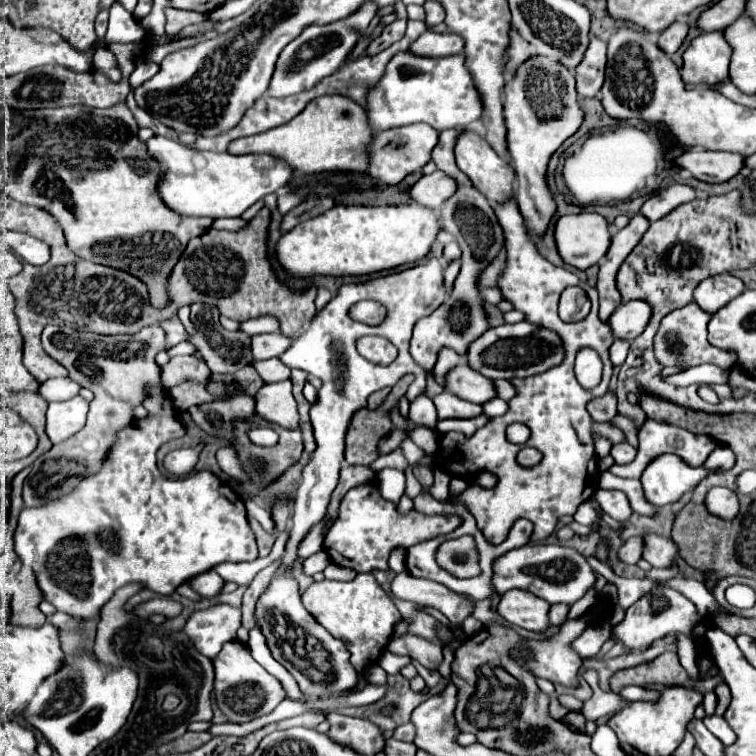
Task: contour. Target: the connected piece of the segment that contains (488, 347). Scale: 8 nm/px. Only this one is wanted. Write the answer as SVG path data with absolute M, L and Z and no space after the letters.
M529 322L519 324L503 324L489 328L485 334L481 334L475 342L467 348L467 364L481 372L487 378L527 378L539 372L549 370L549 366L555 366L561 362L561 340L551 330L541 330L539 326L529 326Z

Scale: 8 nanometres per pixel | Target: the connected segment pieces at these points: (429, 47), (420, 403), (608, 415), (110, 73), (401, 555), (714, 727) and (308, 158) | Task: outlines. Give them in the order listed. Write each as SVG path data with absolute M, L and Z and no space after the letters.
M423 32L411 46L409 52L415 56L425 56L425 58L443 58L443 56L453 56L463 50L463 40L461 36L447 32L447 34L437 34L437 32Z
M425 394L417 396L411 406L409 406L409 420L413 424L419 424L419 426L425 426L425 428L431 428L435 430L435 424L437 424L437 414L435 414L435 406L431 402L431 398L427 398Z
M607 392L601 398L595 398L587 404L587 410L593 420L597 422L609 422L617 414L617 396L613 392Z
M106 46L97 49L93 57L93 65L113 82L119 82L122 78L116 58Z
M402 548L395 549L390 554L388 560L389 567L393 571L395 571L395 573L399 574L407 569L405 566L405 559L406 559L406 550Z
M713 714L713 716L705 716L705 726L717 736L717 738L723 738L721 742L725 744L725 746L729 746L729 744L733 744L735 742L735 732L729 728L729 724L721 718L721 716L717 716L717 714Z
M321 96L307 104L291 122L269 132L237 138L229 144L229 154L269 154L287 162L293 172L365 172L365 146L373 130L367 124L363 106L339 96Z

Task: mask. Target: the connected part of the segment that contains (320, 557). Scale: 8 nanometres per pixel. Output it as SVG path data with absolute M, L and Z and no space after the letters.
M319 550L318 553L303 561L302 568L306 575L313 576L318 572L323 572L327 564L329 564L329 556L323 550Z

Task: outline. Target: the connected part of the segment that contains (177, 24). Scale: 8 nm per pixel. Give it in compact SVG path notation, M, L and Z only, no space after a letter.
M169 8L169 12L167 12L167 32L169 34L177 34L183 26L187 26L187 24L197 24L197 22L201 22L201 20L205 20L205 16L203 14L197 14L197 12L185 12L185 10L175 10L175 8Z

